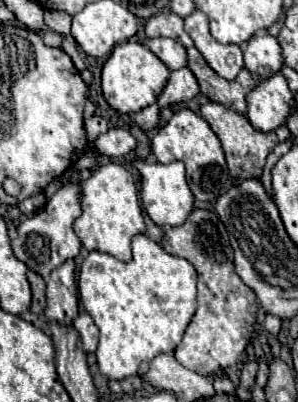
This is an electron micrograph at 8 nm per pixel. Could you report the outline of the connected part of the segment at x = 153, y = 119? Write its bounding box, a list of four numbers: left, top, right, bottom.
[133,105,159,131]

